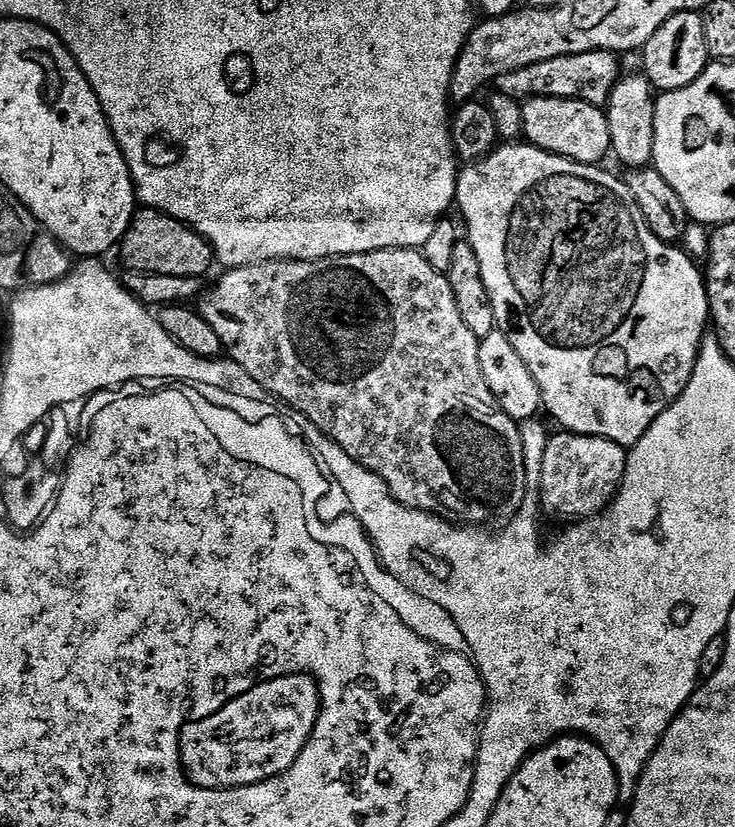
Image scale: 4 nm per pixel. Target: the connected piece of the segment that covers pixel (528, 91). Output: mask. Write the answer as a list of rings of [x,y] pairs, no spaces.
[[[583,52],[573,56],[554,58],[550,62],[538,62],[510,74],[502,74],[494,81],[495,91],[517,98],[533,96],[557,96],[567,100],[590,102],[595,108],[604,108],[614,86],[620,81],[622,69],[614,52]]]

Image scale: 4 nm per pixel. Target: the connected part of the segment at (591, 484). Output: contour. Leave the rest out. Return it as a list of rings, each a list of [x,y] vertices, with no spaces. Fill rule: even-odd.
[[[560,430],[549,435],[546,454],[542,454],[539,507],[543,515],[563,522],[579,522],[600,515],[620,491],[628,452],[618,442],[601,436],[583,436]]]

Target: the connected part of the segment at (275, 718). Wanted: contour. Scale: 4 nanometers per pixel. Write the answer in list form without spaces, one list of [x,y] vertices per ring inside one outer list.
[[[308,673],[279,676],[256,684],[246,694],[207,716],[189,720],[181,730],[180,761],[194,785],[206,789],[241,788],[284,773],[309,745],[320,716],[320,688]]]

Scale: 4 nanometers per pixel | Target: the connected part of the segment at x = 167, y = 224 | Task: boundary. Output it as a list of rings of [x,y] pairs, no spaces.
[[[144,206],[132,217],[118,253],[124,259],[124,268],[129,272],[146,274],[175,274],[178,278],[187,276],[207,277],[214,265],[214,253],[207,240],[194,229],[161,212],[159,207]]]

